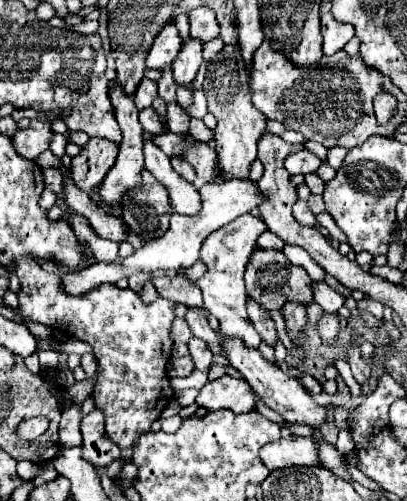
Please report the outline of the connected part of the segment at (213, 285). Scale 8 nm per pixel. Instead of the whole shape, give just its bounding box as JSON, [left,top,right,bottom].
[197,214,267,348]

